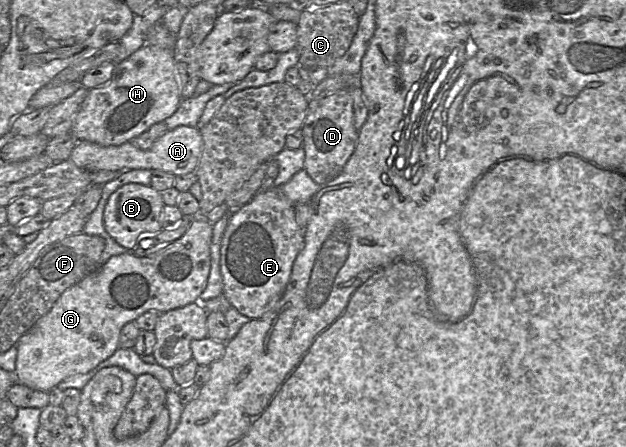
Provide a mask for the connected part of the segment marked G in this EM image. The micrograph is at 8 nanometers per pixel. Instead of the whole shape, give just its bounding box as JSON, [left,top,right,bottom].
[17,216,213,392]

